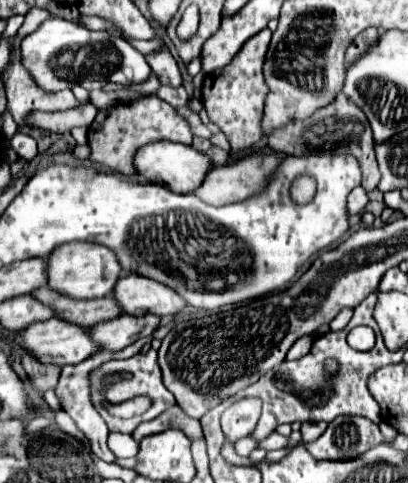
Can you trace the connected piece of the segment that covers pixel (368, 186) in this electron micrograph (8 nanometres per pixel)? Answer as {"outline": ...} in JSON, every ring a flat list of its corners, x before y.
{"outline":[[338,93,338,97,334,97,334,101,330,105,318,109,318,113,314,113,314,117,306,117,306,121,290,121,290,125,286,125,282,129,274,129,274,133,268,135,268,145,276,153,296,155,296,157,304,157,310,153,320,155,322,147,328,147,336,153,350,153,360,163,362,187,366,191,376,189,376,185,380,181,370,123,366,119,366,115,350,99,342,97,342,93]]}

